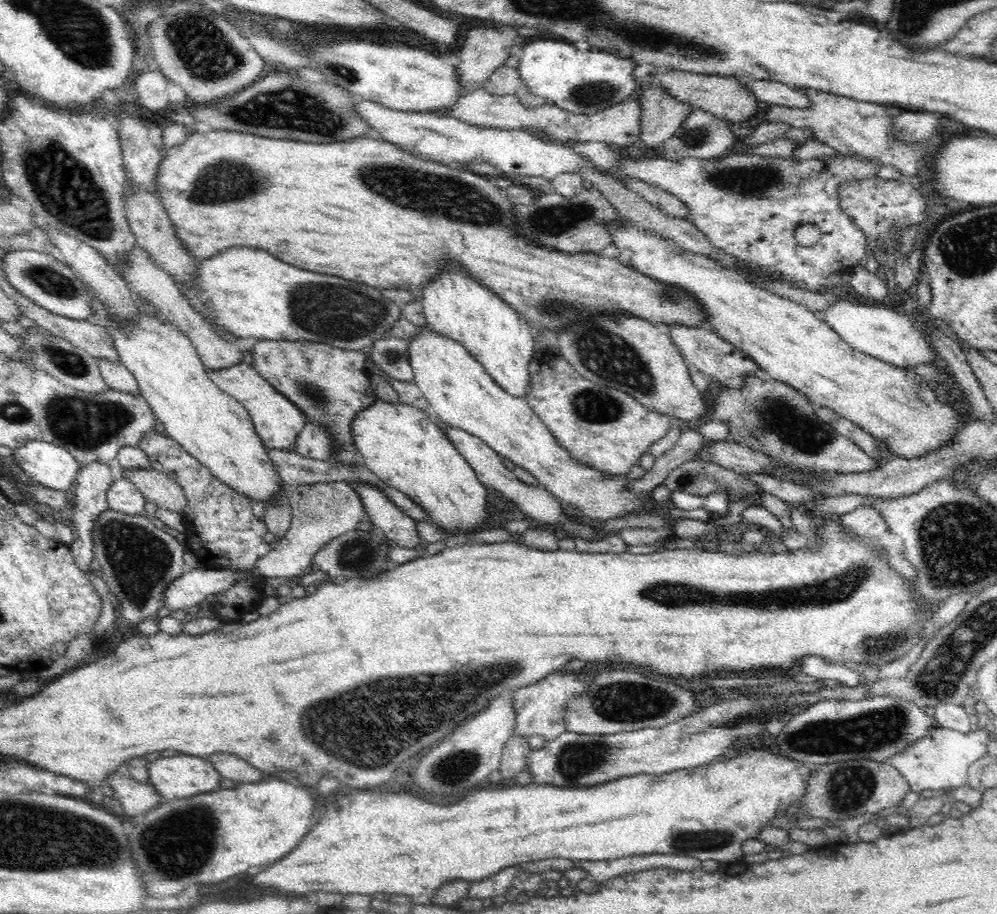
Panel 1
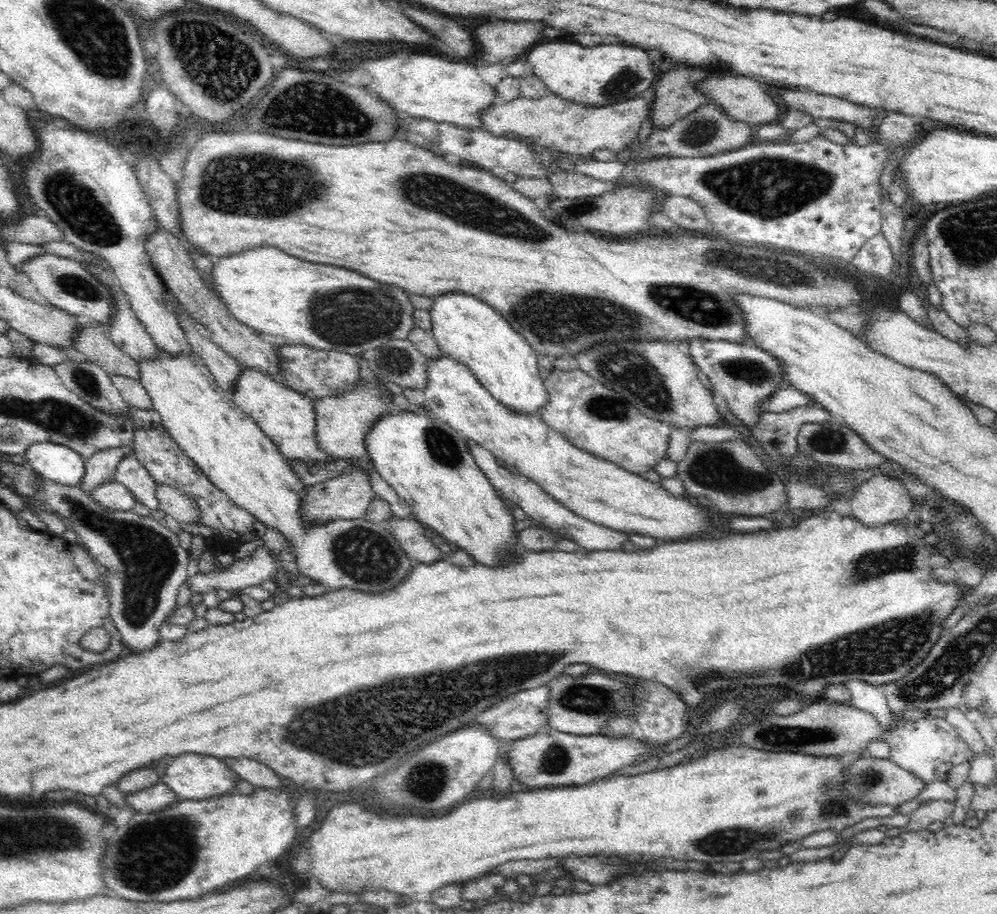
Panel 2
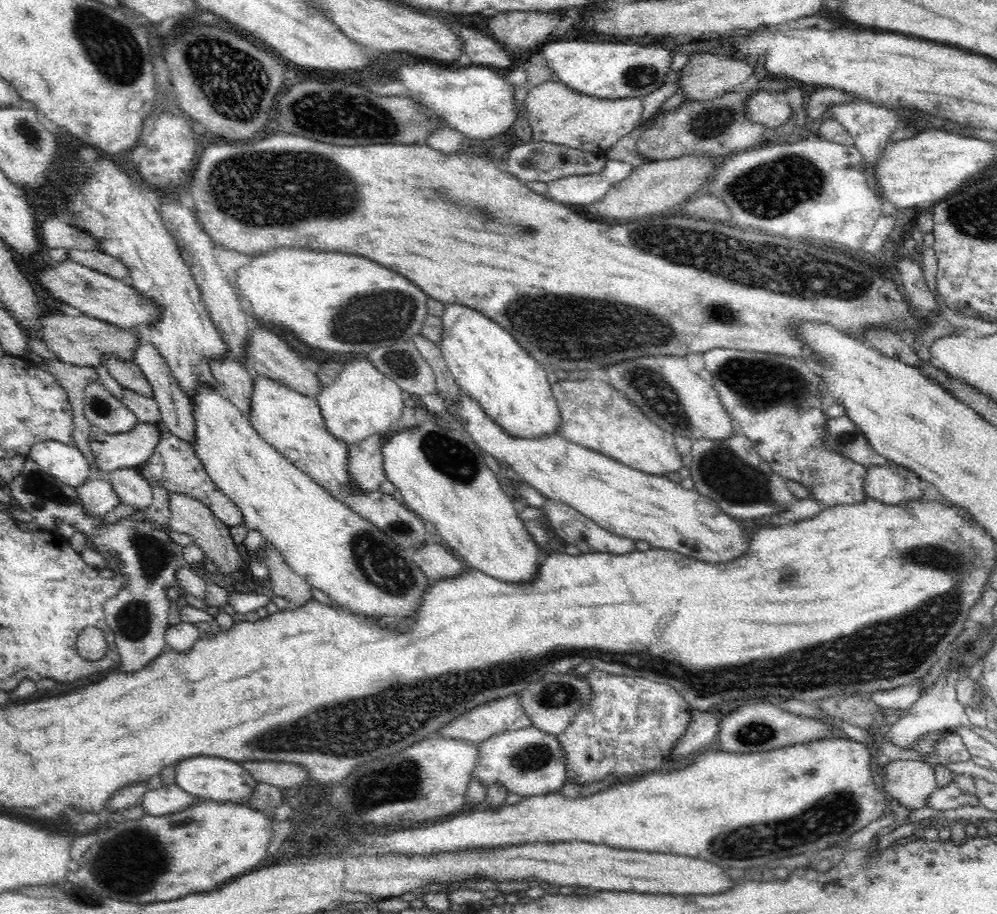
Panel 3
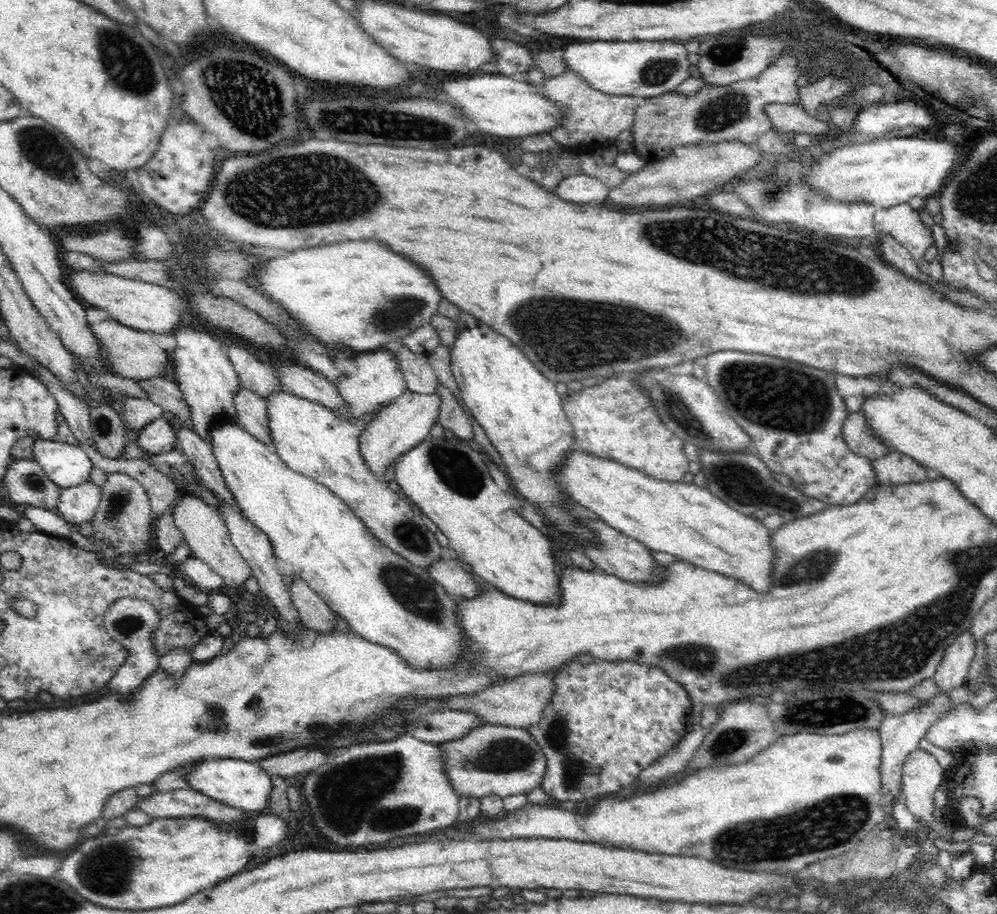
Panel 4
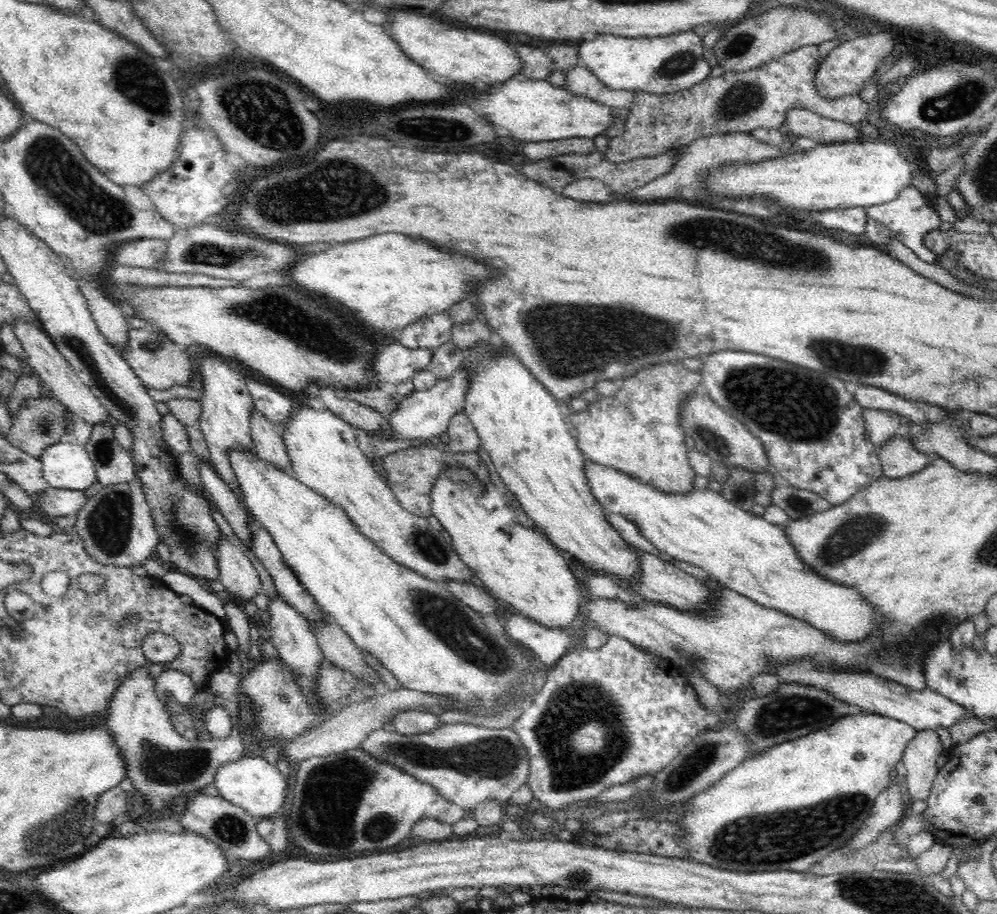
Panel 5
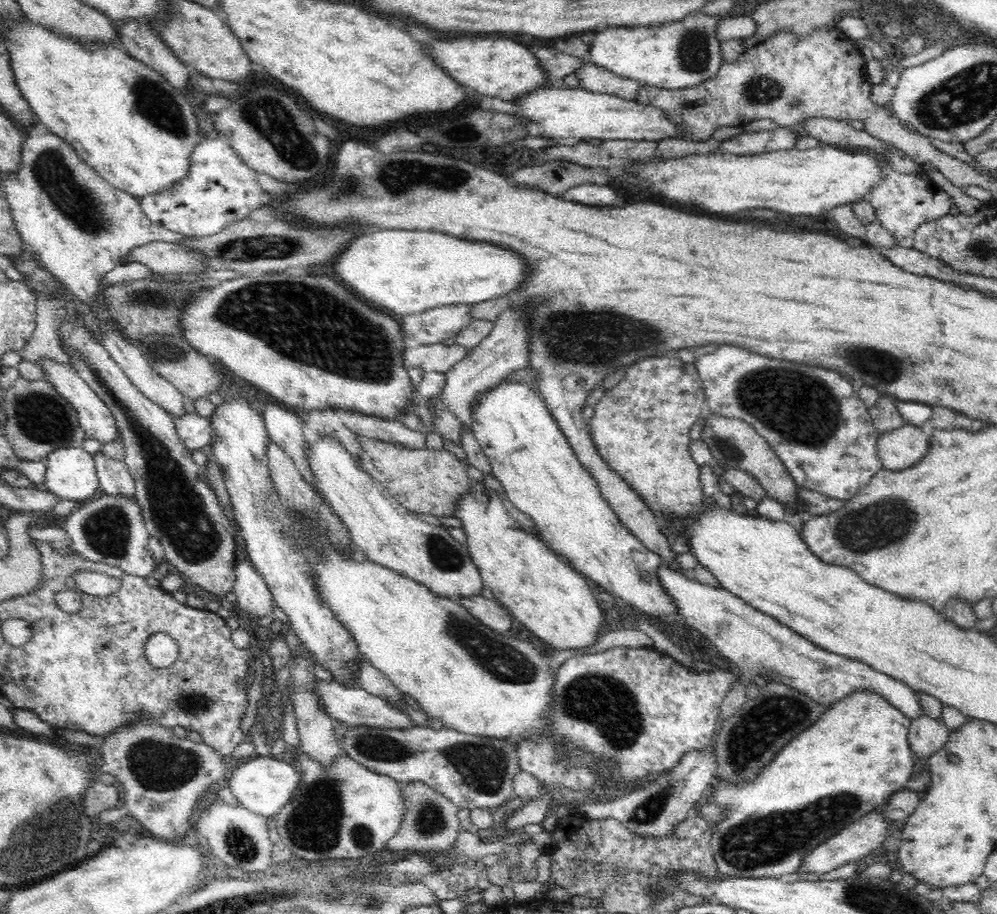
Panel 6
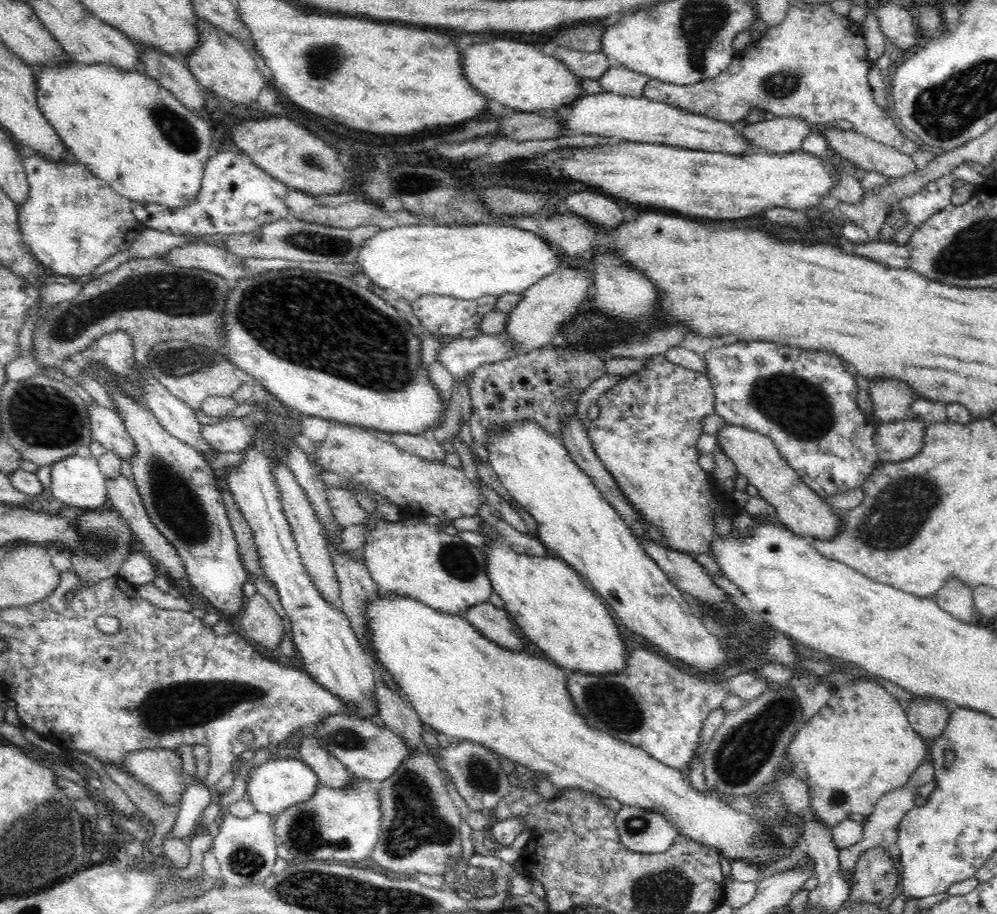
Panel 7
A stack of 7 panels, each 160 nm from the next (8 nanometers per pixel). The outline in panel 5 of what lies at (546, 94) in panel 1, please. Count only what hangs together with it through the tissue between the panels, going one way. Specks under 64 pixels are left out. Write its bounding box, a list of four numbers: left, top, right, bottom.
[579,30,712,94]

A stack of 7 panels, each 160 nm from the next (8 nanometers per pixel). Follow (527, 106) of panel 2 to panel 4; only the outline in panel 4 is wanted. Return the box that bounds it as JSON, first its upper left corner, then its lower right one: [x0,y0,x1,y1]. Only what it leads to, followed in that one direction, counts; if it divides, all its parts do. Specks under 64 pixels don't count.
[540,69,639,149]

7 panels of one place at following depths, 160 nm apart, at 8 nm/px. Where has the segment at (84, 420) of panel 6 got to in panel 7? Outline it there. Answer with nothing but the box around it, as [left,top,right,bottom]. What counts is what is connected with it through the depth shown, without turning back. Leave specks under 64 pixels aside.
[87,404,136,460]

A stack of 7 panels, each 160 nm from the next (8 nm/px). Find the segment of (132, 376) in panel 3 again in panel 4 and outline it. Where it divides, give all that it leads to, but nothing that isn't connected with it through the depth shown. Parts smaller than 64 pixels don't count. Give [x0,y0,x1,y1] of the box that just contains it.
[135,376,194,429]

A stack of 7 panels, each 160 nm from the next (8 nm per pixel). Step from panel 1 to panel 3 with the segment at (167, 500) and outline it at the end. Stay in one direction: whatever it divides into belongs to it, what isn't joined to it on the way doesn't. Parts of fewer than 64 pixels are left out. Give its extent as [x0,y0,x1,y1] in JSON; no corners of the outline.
[168,493,245,578]

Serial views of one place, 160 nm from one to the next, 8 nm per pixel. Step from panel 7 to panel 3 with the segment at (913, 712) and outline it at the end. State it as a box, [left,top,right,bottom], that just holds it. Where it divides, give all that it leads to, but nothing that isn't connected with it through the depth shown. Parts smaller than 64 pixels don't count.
[878,761,939,810]

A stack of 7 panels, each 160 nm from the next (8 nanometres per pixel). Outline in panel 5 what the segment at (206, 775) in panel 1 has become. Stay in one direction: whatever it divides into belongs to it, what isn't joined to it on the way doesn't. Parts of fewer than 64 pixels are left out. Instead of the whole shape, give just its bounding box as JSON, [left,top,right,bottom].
[213,754,288,819]

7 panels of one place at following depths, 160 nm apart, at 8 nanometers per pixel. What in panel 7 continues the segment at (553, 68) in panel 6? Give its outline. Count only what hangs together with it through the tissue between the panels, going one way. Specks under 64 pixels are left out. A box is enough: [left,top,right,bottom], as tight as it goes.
[552,47,614,80]

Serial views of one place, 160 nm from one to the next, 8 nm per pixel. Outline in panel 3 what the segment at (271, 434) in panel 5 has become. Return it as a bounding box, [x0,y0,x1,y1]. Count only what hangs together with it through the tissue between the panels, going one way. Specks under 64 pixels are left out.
[209,355,253,418]

